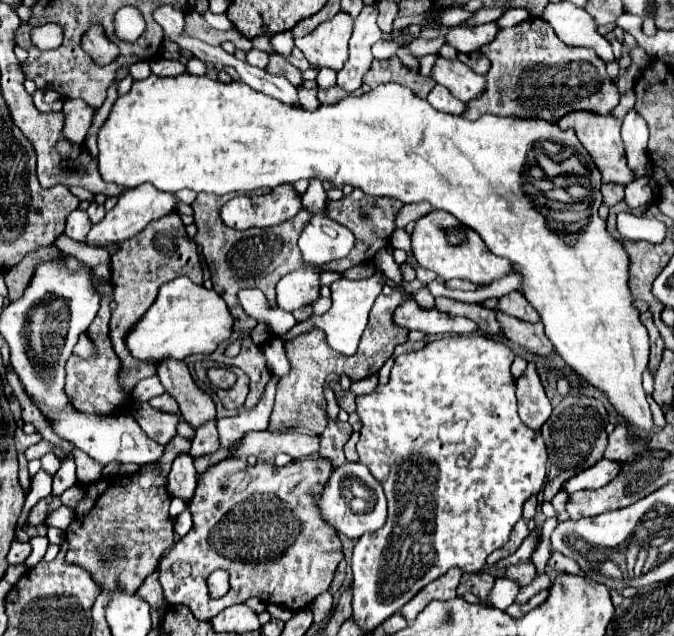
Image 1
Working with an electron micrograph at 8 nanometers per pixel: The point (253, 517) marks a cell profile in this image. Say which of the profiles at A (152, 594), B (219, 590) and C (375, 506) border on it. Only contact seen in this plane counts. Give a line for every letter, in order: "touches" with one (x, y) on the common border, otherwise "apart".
A: touches (161, 587)
B: touches (228, 580)
C: touches (318, 507)

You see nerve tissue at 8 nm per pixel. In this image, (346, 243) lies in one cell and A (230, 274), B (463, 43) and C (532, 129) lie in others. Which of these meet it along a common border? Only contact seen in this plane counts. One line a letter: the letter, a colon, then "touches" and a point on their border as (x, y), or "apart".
A: touches (299, 253)
B: apart
C: touches (318, 179)

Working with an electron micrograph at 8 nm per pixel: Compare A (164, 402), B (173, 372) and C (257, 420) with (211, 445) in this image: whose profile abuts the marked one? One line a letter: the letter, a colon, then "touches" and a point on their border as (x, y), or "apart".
A: apart
B: touches (204, 424)
C: touches (218, 434)

